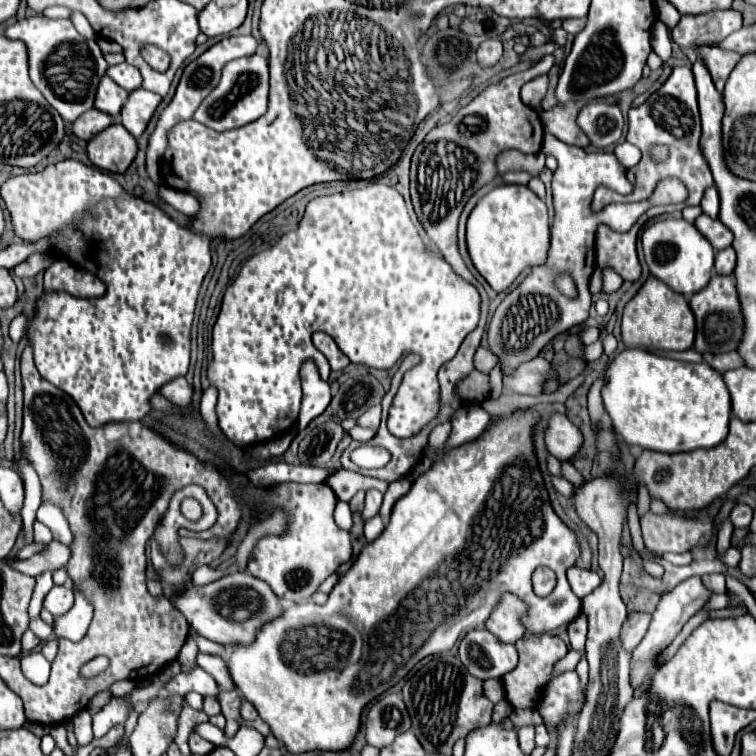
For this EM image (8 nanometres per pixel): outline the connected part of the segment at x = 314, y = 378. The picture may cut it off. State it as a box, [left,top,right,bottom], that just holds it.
[299,360,331,430]

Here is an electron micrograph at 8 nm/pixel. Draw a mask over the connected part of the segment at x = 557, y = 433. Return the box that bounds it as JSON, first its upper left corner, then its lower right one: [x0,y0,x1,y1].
[545,414,583,462]

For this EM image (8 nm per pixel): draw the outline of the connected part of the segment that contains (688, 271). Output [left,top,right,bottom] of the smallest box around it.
[641,218,715,298]

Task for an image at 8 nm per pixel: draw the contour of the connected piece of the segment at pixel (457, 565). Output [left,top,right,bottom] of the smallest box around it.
[227,408,581,752]

